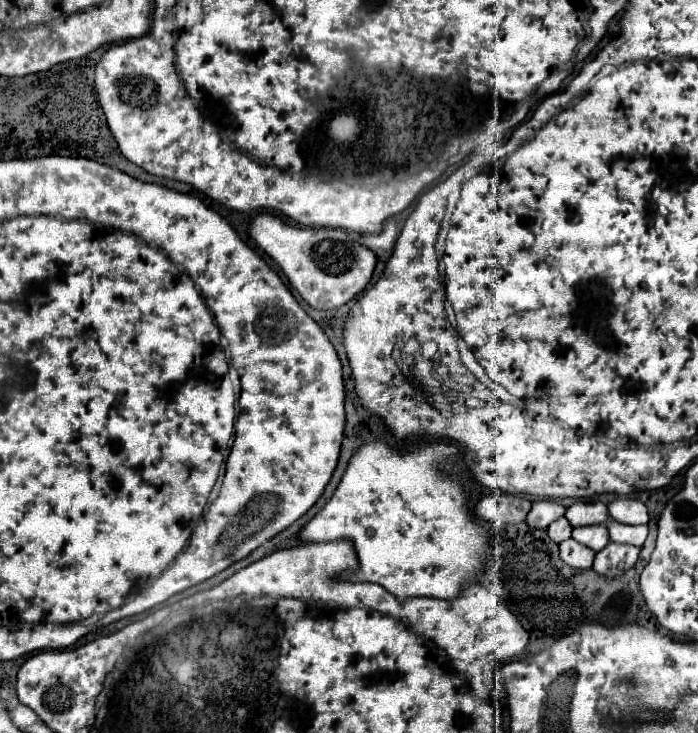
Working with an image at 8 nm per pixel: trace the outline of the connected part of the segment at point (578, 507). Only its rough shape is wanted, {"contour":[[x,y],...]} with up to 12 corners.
{"contour":[[576,501],[566,519],[572,527],[606,523],[608,505]]}

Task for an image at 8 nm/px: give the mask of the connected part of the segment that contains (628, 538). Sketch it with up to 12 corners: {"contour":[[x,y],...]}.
{"contour":[[606,523],[610,541],[642,547],[646,525]]}

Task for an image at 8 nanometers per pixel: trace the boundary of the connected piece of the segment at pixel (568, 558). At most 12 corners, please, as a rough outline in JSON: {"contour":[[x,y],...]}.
{"contour":[[566,539],[560,557],[576,569],[590,569],[596,551]]}

